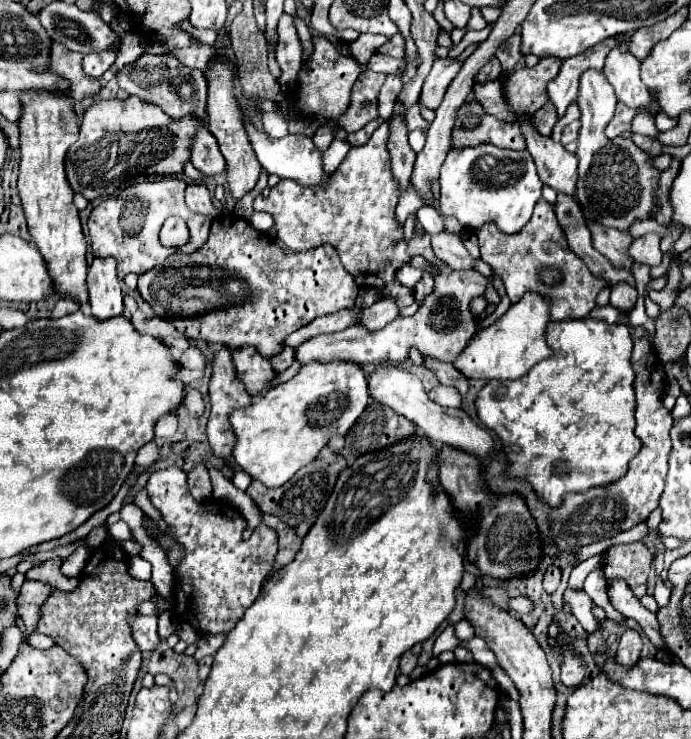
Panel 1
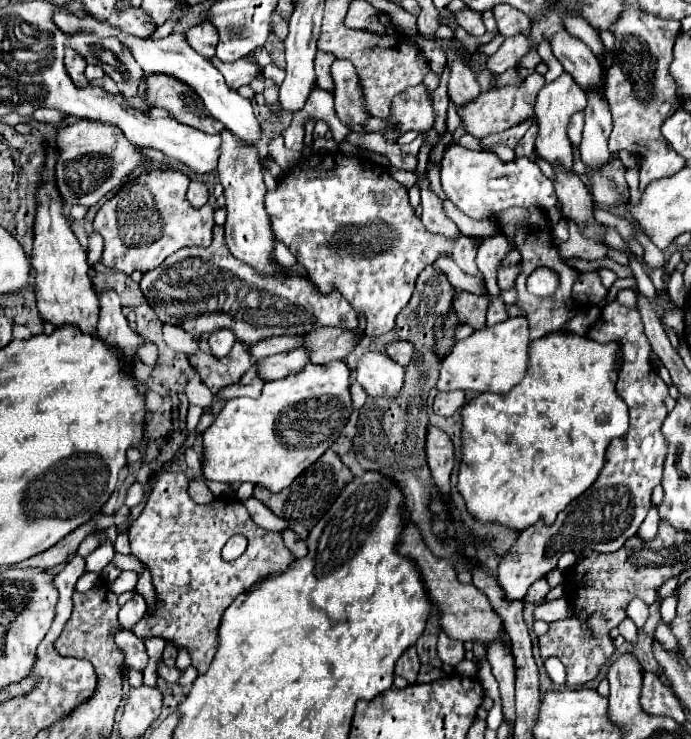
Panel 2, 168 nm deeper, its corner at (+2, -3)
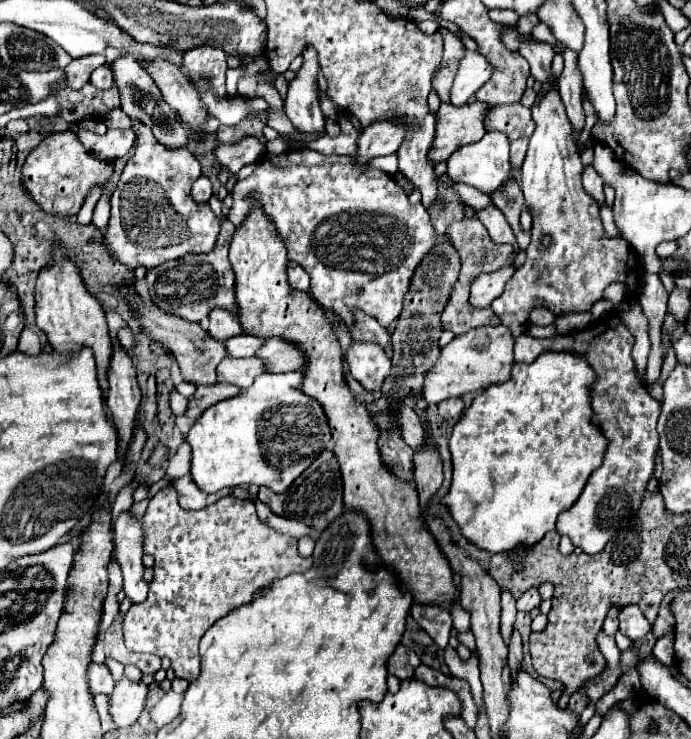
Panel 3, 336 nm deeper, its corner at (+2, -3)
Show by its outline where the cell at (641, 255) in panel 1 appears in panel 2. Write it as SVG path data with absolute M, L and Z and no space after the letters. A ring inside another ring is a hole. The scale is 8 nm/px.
M570 223L570 239L566 243L560 243L556 241L556 247L558 247L558 253L564 257L564 259L572 259L572 257L582 257L582 259L588 259L588 261L598 261L598 259L604 259L608 257L608 251L604 249L602 243L594 243L594 241L588 241L584 239L580 233L578 233L578 227Z

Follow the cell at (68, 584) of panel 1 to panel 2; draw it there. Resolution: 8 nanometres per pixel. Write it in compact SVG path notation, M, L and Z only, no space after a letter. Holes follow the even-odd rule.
M87 572L78 579L76 583L76 591L80 593L84 593L84 591L88 591L88 589L92 589L92 587L96 587L98 583L102 583L102 577L93 572Z

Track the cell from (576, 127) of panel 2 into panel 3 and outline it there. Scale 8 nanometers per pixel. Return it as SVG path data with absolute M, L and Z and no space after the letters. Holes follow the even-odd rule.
M566 49L564 51L564 71L558 79L558 89L560 89L560 97L566 105L566 113L572 125L584 127L584 111L582 111L582 77L580 77L580 69L576 67L578 61L578 53Z

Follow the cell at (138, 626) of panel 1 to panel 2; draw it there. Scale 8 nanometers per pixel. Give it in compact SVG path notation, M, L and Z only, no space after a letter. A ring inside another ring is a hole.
M136 593L136 597L132 601L128 601L124 607L120 607L118 619L122 629L132 629L132 625L136 625L136 621L140 621L146 613L146 603L144 599Z

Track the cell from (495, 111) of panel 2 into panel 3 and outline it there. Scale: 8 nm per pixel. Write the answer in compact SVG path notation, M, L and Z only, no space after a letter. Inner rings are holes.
M470 101L462 107L442 103L436 119L436 137L428 159L436 163L446 163L448 157L462 145L470 145L484 137L484 115L490 107L480 101Z

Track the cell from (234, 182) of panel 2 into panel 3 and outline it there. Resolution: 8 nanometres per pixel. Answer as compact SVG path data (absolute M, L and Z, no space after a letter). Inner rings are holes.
M254 207L252 213L246 217L244 225L236 229L232 245L230 245L230 263L236 277L236 305L238 305L238 321L242 325L242 331L246 335L254 337L280 337L284 341L290 341L304 353L304 369L300 391L304 391L308 397L316 399L320 407L324 409L324 415L328 417L328 427L332 429L332 441L334 441L334 455L340 465L342 483L344 483L344 507L356 509L358 513L364 513L366 521L370 523L370 535L372 535L372 547L386 563L392 567L392 571L398 575L402 585L412 593L416 603L428 603L428 605L440 605L448 607L458 599L458 589L452 583L452 569L442 555L434 535L430 535L424 525L418 519L418 493L414 485L408 485L400 481L394 473L388 473L384 469L384 461L380 461L380 449L376 445L380 433L376 433L376 423L372 421L372 415L366 411L362 403L356 403L352 391L346 387L344 369L342 369L342 349L338 343L338 337L332 329L332 323L326 319L324 311L316 305L316 301L306 293L290 293L288 279L286 279L286 249L280 237L276 235L274 223L264 217L264 213Z

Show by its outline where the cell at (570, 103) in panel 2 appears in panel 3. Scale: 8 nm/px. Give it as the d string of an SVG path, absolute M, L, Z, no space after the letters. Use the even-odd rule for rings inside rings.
M550 89L550 91L546 93L546 97L544 97L542 101L538 101L538 103L532 107L532 117L534 117L534 121L536 121L536 131L534 131L534 135L530 137L528 153L526 153L526 159L524 159L524 163L522 163L522 167L520 167L520 185L522 185L522 191L524 191L526 207L528 207L530 215L532 215L532 243L530 243L528 249L526 249L526 261L524 261L524 265L520 265L518 271L514 273L514 277L508 281L508 293L502 293L502 295L500 295L498 299L494 299L494 303L492 303L492 311L500 317L502 325L506 325L506 327L512 331L514 337L518 337L520 333L524 333L526 327L530 325L530 311L536 307L536 299L542 299L542 305L544 305L546 309L550 309L554 315L582 313L582 311L590 311L596 301L604 299L604 289L606 289L610 283L620 281L620 283L626 285L626 289L638 291L640 285L642 285L642 279L644 279L644 269L642 269L642 265L640 265L640 261L638 261L638 255L636 255L636 259L632 259L632 247L626 245L624 239L616 239L616 237L604 235L604 227L602 227L600 213L598 213L598 203L596 203L596 201L592 199L592 195L588 195L588 193L584 191L584 187L582 187L582 171L584 171L584 165L582 165L580 153L578 153L578 149L576 149L576 139L572 137L572 123L570 123L570 119L566 117L566 111L564 111L564 103L562 103L562 99L560 99L560 93L558 93L556 89ZM544 235L550 237L550 245L546 245L546 247L542 245L542 237L544 237Z

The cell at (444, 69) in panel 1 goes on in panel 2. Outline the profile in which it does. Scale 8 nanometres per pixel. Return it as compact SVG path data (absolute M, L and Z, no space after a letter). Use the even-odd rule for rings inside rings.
M422 83L416 87L408 87L392 101L392 111L388 117L388 121L392 123L392 131L386 133L386 139L394 141L394 131L406 133L414 129L424 133L434 127L434 119L436 113L432 107L432 93Z

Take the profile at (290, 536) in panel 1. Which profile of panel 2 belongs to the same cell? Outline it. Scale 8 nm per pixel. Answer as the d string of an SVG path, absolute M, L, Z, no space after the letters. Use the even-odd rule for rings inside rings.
M284 529L282 531L282 539L284 539L284 545L290 549L290 553L294 557L304 557L308 553L306 551L306 543L292 529Z

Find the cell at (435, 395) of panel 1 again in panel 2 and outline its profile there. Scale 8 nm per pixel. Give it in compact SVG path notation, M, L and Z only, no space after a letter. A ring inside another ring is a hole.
M438 391L434 397L434 411L442 417L454 415L464 405L464 391Z

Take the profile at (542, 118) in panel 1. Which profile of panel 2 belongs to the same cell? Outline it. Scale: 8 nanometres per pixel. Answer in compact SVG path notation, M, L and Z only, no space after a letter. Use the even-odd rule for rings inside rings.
M534 121L532 127L530 127L530 129L526 131L526 135L522 137L522 141L516 145L516 149L514 149L516 157L532 157L532 155L534 155L534 149L536 149L536 145L534 145L536 133L538 133L538 125L536 125L536 121Z

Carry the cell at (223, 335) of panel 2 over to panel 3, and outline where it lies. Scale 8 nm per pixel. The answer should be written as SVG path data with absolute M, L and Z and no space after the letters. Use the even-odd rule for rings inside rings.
M212 309L208 319L210 319L208 333L218 341L226 341L226 339L242 333L242 327L240 327L236 315L228 309Z

